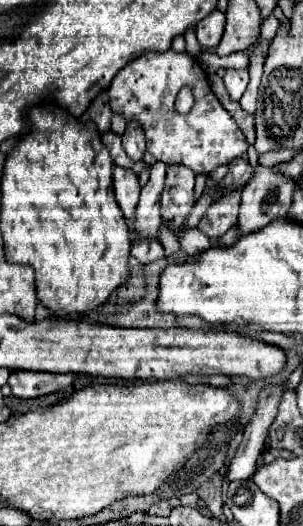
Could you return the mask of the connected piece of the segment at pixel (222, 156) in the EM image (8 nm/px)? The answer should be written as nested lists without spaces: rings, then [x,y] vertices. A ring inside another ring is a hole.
[[[146,52],[142,56],[138,56],[136,60],[128,62],[112,80],[110,88],[108,88],[108,96],[110,96],[110,106],[114,112],[124,114],[126,120],[138,120],[146,132],[146,144],[148,144],[148,152],[166,162],[166,164],[184,164],[188,168],[192,168],[196,174],[210,174],[214,168],[218,168],[220,164],[228,164],[234,158],[242,156],[248,148],[248,142],[242,134],[242,130],[238,128],[238,124],[234,122],[234,118],[222,108],[222,104],[218,102],[218,98],[212,94],[210,90],[210,82],[206,72],[202,70],[202,66],[198,64],[198,60],[194,56],[190,56],[188,52]],[[182,86],[188,86],[194,94],[194,106],[186,116],[180,116],[174,108],[176,96],[182,90]]]

